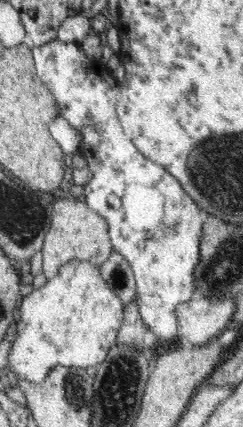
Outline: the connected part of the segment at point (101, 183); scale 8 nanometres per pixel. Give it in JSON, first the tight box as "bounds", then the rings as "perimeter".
{"bounds":[32,39,204,352],"perimeter":[[[57,39],[32,51],[37,76],[55,96],[61,108],[61,116],[80,131],[83,142],[80,155],[86,159],[93,172],[92,179],[83,186],[83,196],[87,205],[99,214],[108,225],[113,250],[123,256],[135,274],[135,299],[142,322],[156,336],[157,350],[167,352],[181,345],[182,336],[178,334],[178,315],[176,307],[189,302],[201,292],[196,285],[194,270],[200,264],[200,236],[204,216],[182,190],[182,185],[165,168],[146,159],[130,142],[119,121],[116,104],[120,96],[120,84],[110,74],[101,59],[92,60],[86,56],[80,44],[64,43]]]}

